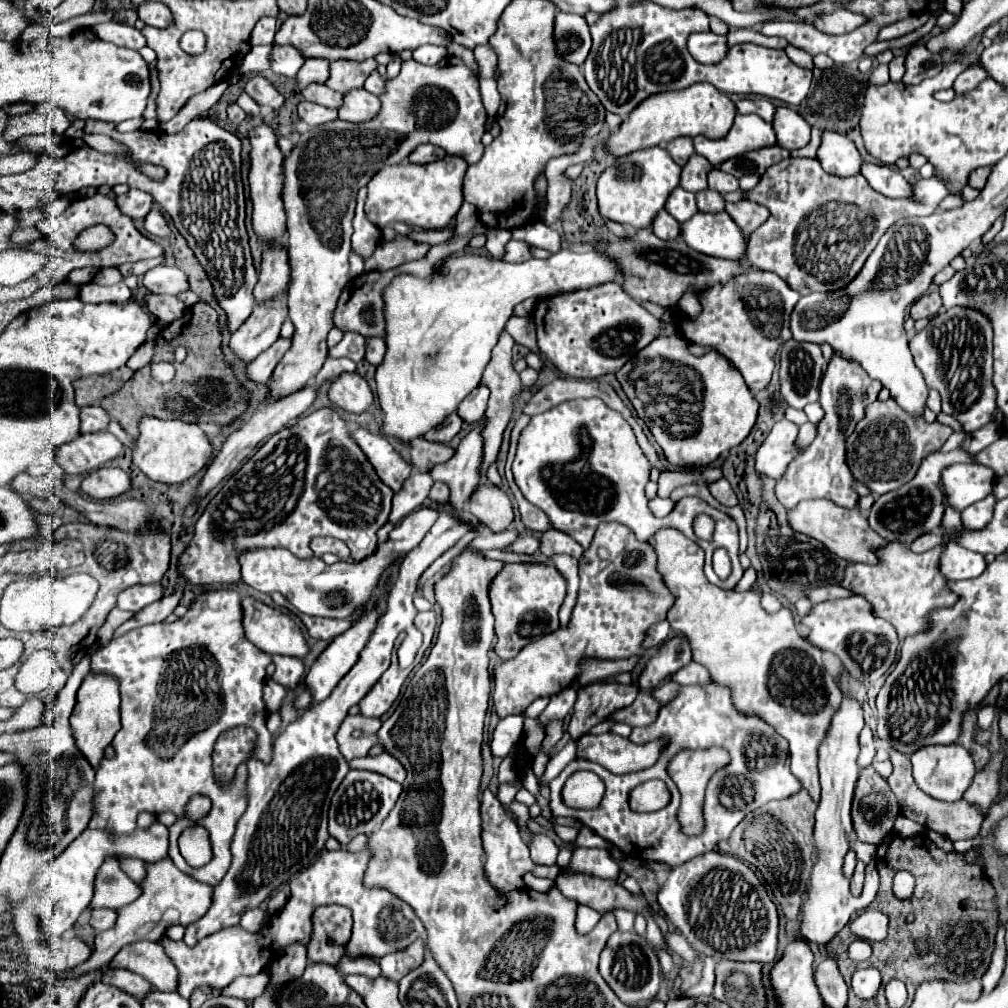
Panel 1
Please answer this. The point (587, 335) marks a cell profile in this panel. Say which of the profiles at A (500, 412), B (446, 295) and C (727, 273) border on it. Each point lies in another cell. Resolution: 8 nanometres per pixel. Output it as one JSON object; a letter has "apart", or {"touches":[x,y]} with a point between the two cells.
{"A":"apart","B":{"touches":[579,289]},"C":{"touches":[628,293]}}

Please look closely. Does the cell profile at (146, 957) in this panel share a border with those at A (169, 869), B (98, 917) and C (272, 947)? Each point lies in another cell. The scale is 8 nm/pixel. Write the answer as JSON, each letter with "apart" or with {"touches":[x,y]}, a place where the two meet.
{"A":{"touches":[128,944]},"B":"apart","C":{"touches":[172,963]}}

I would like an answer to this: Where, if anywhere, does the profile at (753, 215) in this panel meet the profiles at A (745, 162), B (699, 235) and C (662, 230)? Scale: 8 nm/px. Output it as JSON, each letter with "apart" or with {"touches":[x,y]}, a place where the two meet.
{"A":"apart","B":{"touches":[736,223]},"C":"apart"}

